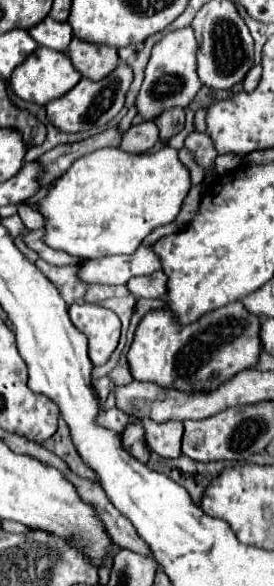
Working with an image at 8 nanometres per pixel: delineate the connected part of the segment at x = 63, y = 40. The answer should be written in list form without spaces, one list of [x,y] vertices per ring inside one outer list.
[[[45,17],[39,25],[31,27],[29,33],[41,47],[49,47],[55,51],[67,51],[73,39],[73,29],[69,27],[69,23],[59,23],[51,17]]]

